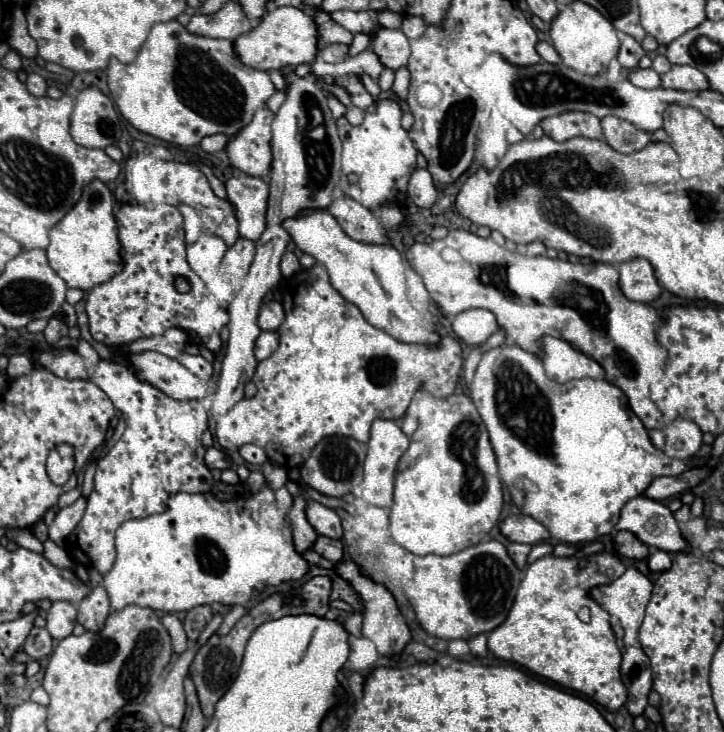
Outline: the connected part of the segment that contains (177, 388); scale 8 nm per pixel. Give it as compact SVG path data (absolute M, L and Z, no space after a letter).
M142 352L130 356L136 376L176 400L202 400L208 396L209 382L198 380L178 360L160 352Z

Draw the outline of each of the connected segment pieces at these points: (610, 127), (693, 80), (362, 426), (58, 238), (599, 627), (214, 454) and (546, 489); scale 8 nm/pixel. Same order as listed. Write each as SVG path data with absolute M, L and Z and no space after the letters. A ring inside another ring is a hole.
M606 116L602 118L602 130L604 130L604 140L618 152L622 154L632 154L648 146L650 136L648 132L636 128L634 124L616 118L616 116Z
M672 66L670 72L662 74L662 88L672 88L672 90L684 90L684 92L700 92L708 90L708 78L692 66Z
M316 261L312 268L302 270L298 279L298 288L282 298L286 318L278 328L280 346L256 368L256 396L240 400L228 414L218 418L216 438L222 448L234 450L242 444L256 444L264 448L270 462L276 462L282 468L298 468L306 462L312 448L326 436L348 436L358 442L368 442L368 430L376 418L402 420L418 390L430 392L440 400L456 392L462 370L462 350L456 338L444 336L436 350L396 342L386 332L368 324L360 310L336 292L322 264Z
M94 180L84 188L80 202L50 230L50 244L46 248L50 268L70 288L88 292L94 286L112 280L124 268L118 226L112 208L114 200L108 186L102 184L100 180Z
M554 554L532 562L516 592L508 618L488 634L489 651L499 660L518 664L534 675L548 678L564 688L580 692L616 712L626 702L626 686L620 678L622 654L616 646L610 616L590 598L594 586L602 586L626 572L614 554L592 554L586 558L558 558ZM602 566L614 566L602 572Z
M214 446L206 450L206 458L204 458L204 460L206 460L206 466L208 466L208 468L220 468L220 470L230 468L226 454L224 454L222 450L214 448Z
M498 346L488 350L474 374L470 396L484 420L490 444L496 454L500 478L512 494L514 504L522 514L536 518L552 538L564 544L594 542L614 530L622 506L642 496L648 484L658 476L680 476L690 468L706 466L706 458L678 460L668 458L654 448L644 424L630 410L624 392L606 380L570 380L564 384L552 382L540 358L524 352L518 346Z

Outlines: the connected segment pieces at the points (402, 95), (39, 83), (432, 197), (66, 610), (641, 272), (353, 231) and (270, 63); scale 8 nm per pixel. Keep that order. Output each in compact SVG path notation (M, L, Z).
M400 68L396 72L396 80L394 80L394 86L392 86L392 92L396 94L398 100L406 100L408 98L408 86L410 86L408 68Z
M28 74L26 88L28 88L28 92L34 94L34 96L44 96L48 84L46 84L46 80L44 80L40 74Z
M414 170L408 182L408 196L418 208L430 208L436 202L438 191L434 188L432 176L428 170Z
M52 602L52 608L48 610L48 632L52 634L52 638L62 640L66 636L72 634L74 624L76 624L76 606L70 602Z
M644 258L620 264L620 288L622 294L634 302L652 302L662 292L662 286L656 282L652 264Z
M342 196L334 200L328 212L340 222L342 230L358 242L366 244L388 244L388 236L382 230L382 224L374 216L374 212L350 196Z
M276 6L270 8L258 24L232 40L236 50L236 58L244 62L244 66L252 66L256 70L280 70L284 66L308 64L316 56L316 26L310 14L292 6Z

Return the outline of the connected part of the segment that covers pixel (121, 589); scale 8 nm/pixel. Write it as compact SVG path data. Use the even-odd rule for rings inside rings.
M174 494L164 512L146 518L126 520L116 530L116 562L104 576L104 588L114 610L136 604L160 612L188 612L204 604L246 604L254 592L264 592L268 586L302 580L310 564L296 552L292 540L292 526L288 518L280 528L272 528L260 518L254 518L246 498L218 500L214 494Z

